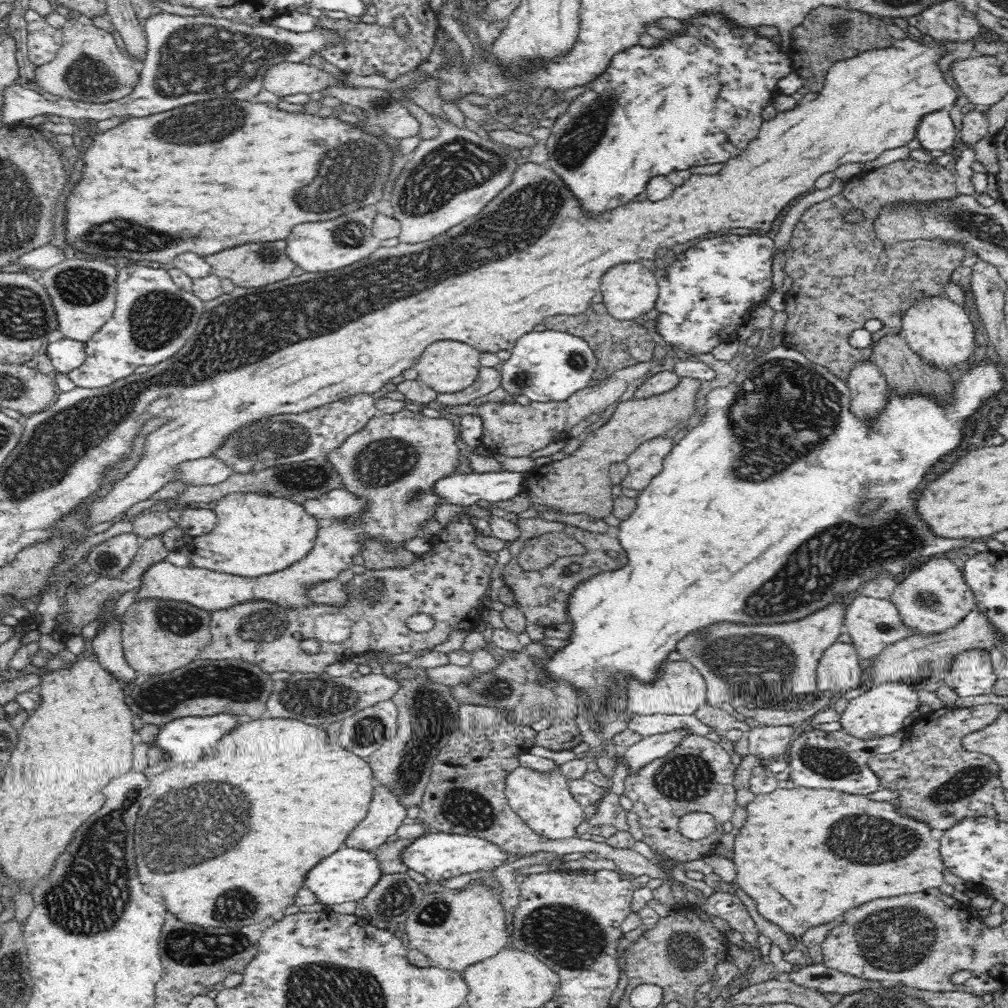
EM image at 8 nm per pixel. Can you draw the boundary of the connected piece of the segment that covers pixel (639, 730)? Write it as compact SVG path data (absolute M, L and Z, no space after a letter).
M677 714L635 715L628 722L627 727L642 738L674 732L674 730L691 730L691 735L704 737L710 732L714 732L704 726L694 715Z

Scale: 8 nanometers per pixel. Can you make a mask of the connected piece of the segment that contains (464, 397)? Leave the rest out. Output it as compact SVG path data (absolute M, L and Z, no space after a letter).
M481 367L476 380L461 393L439 394L435 402L441 406L460 406L492 398L501 390L501 371L497 367Z

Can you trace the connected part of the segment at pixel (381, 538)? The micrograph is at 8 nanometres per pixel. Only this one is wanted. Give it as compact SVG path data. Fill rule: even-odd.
M404 408L394 414L379 414L372 417L364 428L348 435L340 445L324 456L334 472L340 476L341 488L363 500L364 508L353 515L344 515L339 519L331 519L328 523L321 523L316 531L314 546L304 559L295 562L286 570L268 576L246 578L192 564L185 567L176 566L166 558L154 562L142 573L134 600L136 603L142 603L144 600L184 602L210 614L256 602L270 603L288 611L309 609L314 604L310 590L324 582L337 580L340 572L350 570L356 562L354 558L360 558L367 549L368 542L379 542L388 553L400 553L405 550L406 542L422 536L424 524L436 518L436 508L447 503L446 497L442 497L436 491L436 482L460 474L462 468L460 466L462 450L458 446L459 430L456 430L456 427L452 420L443 416L429 418Z

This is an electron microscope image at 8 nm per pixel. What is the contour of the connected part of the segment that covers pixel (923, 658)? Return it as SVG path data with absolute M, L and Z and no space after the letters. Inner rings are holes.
M978 610L970 612L964 616L958 624L952 628L938 632L938 634L918 634L912 637L900 640L898 643L890 645L883 650L881 656L874 662L868 664L870 670L866 672L866 681L860 686L862 689L872 688L876 684L887 684L892 681L902 681L904 676L916 674L918 668L924 670L924 664L932 666L942 666L947 672L951 667L953 657L960 652L970 649L984 649L992 647L997 642L996 630L989 625L984 614L978 613Z

